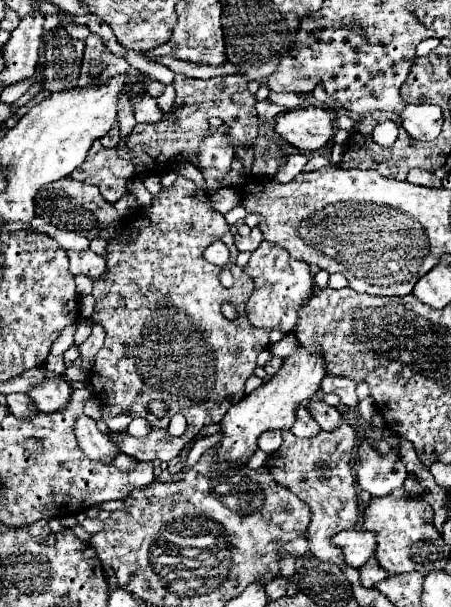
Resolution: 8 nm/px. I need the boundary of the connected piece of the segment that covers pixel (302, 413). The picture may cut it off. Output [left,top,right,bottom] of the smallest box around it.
[290,407,322,437]

